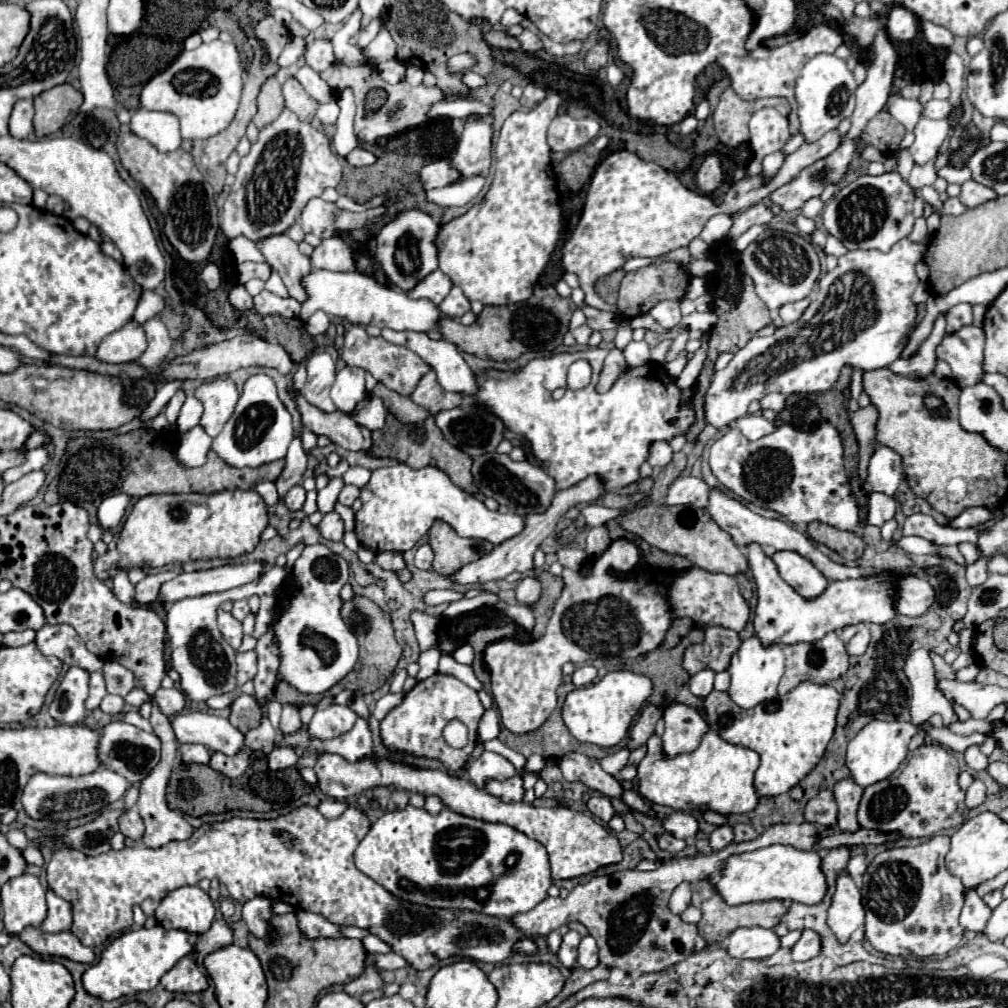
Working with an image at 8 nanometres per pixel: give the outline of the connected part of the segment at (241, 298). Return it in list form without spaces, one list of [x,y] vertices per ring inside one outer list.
[[[235,285],[235,287],[231,289],[229,301],[231,301],[231,305],[235,307],[235,311],[239,311],[239,313],[243,313],[243,311],[247,311],[247,309],[253,309],[253,299],[251,299],[251,295],[245,291],[245,287],[241,287],[241,285]]]

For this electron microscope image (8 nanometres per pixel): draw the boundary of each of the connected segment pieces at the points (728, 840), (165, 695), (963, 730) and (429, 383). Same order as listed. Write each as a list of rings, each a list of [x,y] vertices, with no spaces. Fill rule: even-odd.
[[[721,825],[721,827],[717,827],[717,829],[711,833],[709,841],[711,841],[711,847],[713,847],[715,851],[725,849],[727,845],[733,843],[733,827],[729,827],[729,825]]]
[[[159,687],[151,695],[151,703],[155,703],[161,713],[171,717],[171,715],[183,711],[183,707],[185,707],[185,695],[179,689],[163,689],[163,687]]]
[[[972,717],[965,722],[954,722],[949,729],[959,735],[968,736],[975,732],[991,735],[992,724],[985,720],[976,720]]]
[[[429,371],[429,373],[421,379],[421,383],[419,383],[417,389],[413,391],[411,399],[413,399],[417,405],[421,405],[421,407],[425,407],[427,411],[431,411],[433,415],[435,415],[437,411],[451,409],[453,405],[457,407],[457,405],[463,403],[463,395],[461,395],[461,393],[455,393],[455,395],[453,395],[453,393],[447,393],[447,391],[437,383],[437,377],[435,377],[433,371]]]

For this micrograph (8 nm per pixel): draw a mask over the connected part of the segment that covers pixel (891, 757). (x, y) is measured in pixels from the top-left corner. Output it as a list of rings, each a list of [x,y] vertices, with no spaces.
[[[901,721],[867,723],[847,747],[847,767],[851,771],[853,781],[861,787],[867,787],[867,785],[887,779],[901,765],[901,761],[907,757],[907,751],[909,751],[907,745],[917,731],[919,731],[917,725],[901,723]]]

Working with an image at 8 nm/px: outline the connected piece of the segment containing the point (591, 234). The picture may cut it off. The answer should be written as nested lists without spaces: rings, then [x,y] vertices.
[[[837,129],[827,131],[815,143],[803,143],[795,153],[787,155],[781,171],[775,175],[771,183],[765,185],[761,181],[761,175],[743,177],[739,183],[729,187],[719,205],[713,203],[709,195],[687,189],[677,179],[677,175],[667,173],[657,163],[647,163],[631,151],[615,151],[601,161],[601,165],[595,169],[591,177],[579,225],[561,249],[561,263],[565,271],[571,271],[579,277],[587,305],[617,313],[615,305],[603,303],[603,299],[595,293],[593,285],[599,277],[605,277],[615,269],[621,269],[629,257],[661,257],[673,249],[687,247],[689,241],[701,233],[701,227],[707,223],[707,219],[719,213],[735,215],[761,203],[769,197],[773,189],[789,183],[789,179],[793,179],[793,175],[797,175],[801,167],[807,167],[809,163],[815,163],[817,159],[823,159],[825,155],[833,153],[837,149],[837,143]]]

